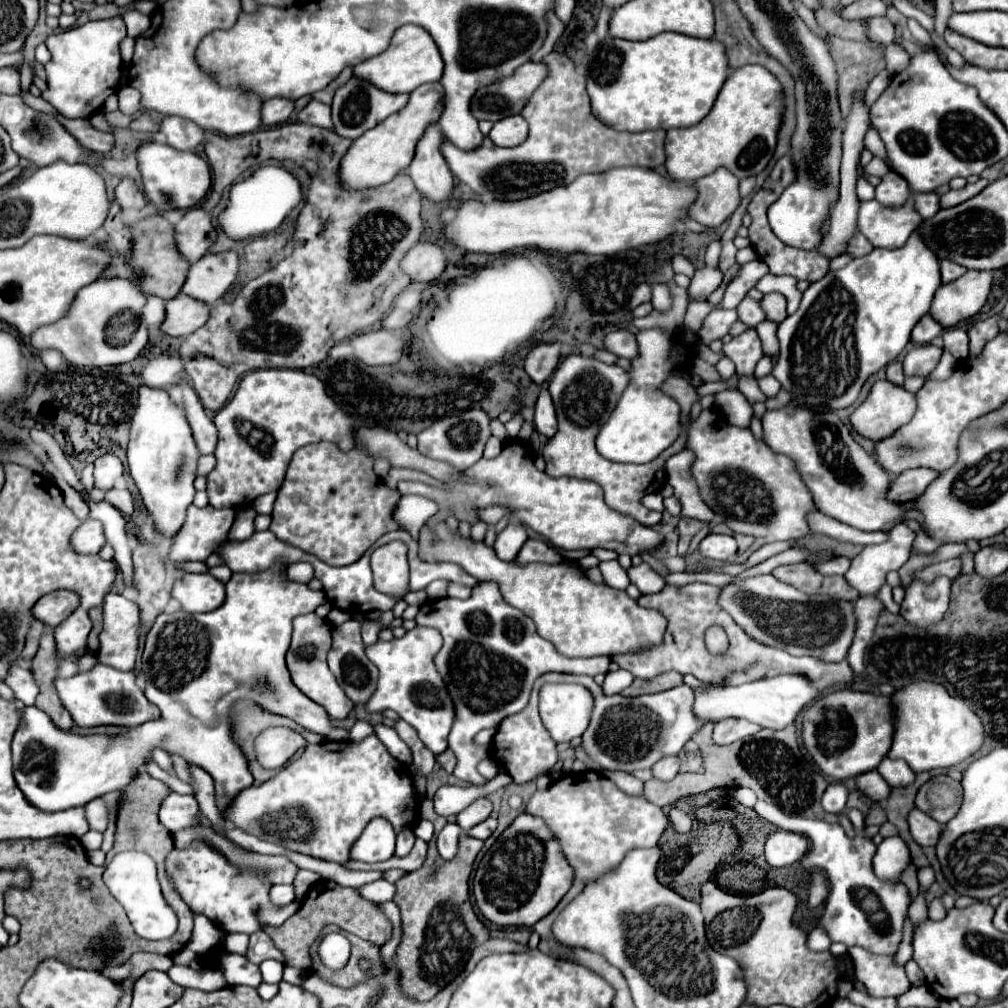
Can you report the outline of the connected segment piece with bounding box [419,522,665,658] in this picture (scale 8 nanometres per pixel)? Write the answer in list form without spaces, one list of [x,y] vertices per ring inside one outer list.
[[[437,522],[437,526],[427,526],[421,530],[419,536],[419,556],[425,562],[455,562],[459,564],[463,570],[467,570],[469,574],[473,574],[479,582],[483,580],[495,580],[501,586],[501,594],[503,598],[523,610],[537,626],[537,632],[555,644],[555,648],[565,654],[565,656],[613,656],[613,654],[623,654],[629,650],[641,650],[651,644],[657,644],[663,634],[665,634],[665,618],[661,614],[657,614],[655,610],[649,608],[641,608],[637,606],[635,600],[631,600],[625,592],[615,590],[607,584],[593,584],[591,580],[587,580],[579,566],[575,562],[563,562],[563,564],[527,564],[527,566],[519,566],[515,562],[503,562],[497,558],[495,550],[491,546],[487,546],[485,542],[475,542],[471,538],[461,536],[459,530],[451,530],[447,528],[445,522]]]

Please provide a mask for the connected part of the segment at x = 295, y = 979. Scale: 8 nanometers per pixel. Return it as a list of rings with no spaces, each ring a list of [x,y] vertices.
[[[293,966],[283,968],[283,980],[291,982],[291,984],[303,984],[305,974],[307,974],[305,970],[299,970],[299,968],[293,968]]]

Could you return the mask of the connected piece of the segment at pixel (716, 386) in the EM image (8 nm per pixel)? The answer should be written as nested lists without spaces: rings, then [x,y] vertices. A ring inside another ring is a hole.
[[[708,382],[699,386],[697,390],[697,395],[703,397],[708,394],[717,393],[722,390],[728,389],[726,382]]]

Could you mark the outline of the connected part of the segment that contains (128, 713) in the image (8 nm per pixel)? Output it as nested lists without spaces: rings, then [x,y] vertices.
[[[95,664],[95,668],[85,674],[75,674],[71,678],[57,678],[55,686],[63,700],[63,706],[71,712],[75,724],[79,726],[111,724],[131,728],[161,716],[159,708],[153,702],[149,702],[143,690],[135,684],[133,672],[121,672],[105,664]]]

